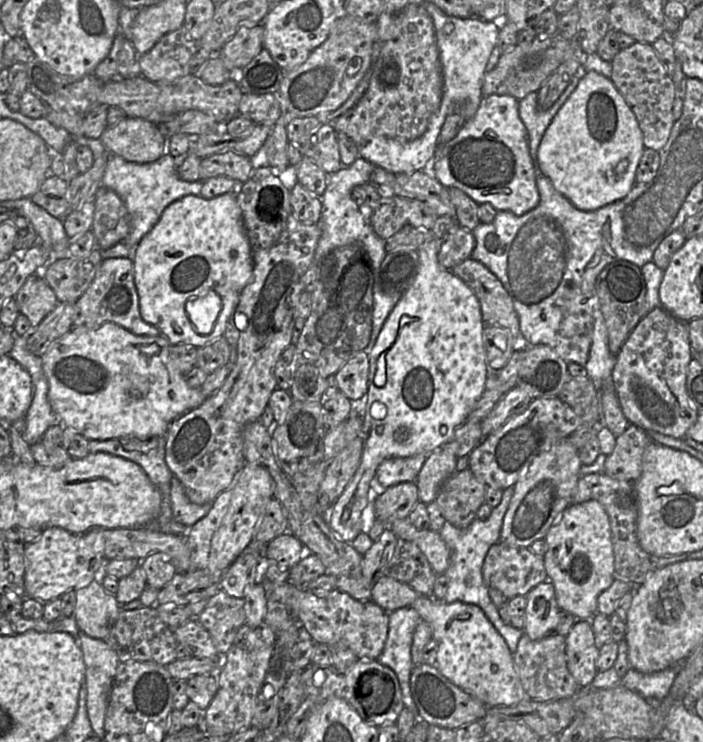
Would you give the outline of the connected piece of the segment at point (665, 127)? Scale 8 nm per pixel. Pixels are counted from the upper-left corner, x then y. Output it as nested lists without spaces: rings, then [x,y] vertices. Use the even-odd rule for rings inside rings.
[[[635,41],[627,48],[620,49],[611,61],[610,80],[629,105],[641,132],[645,148],[660,151],[666,144],[672,126],[675,86],[651,44]]]

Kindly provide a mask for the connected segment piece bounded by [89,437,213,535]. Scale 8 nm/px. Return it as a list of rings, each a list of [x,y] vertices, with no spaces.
[[[165,437],[155,449],[152,449],[147,453],[127,451],[123,448],[118,439],[89,440],[89,451],[91,453],[106,452],[116,456],[120,456],[137,463],[143,468],[151,482],[161,493],[161,512],[156,522],[156,527],[166,533],[187,535],[188,529],[197,521],[205,517],[213,505],[213,502],[206,504],[195,504],[189,500],[183,484],[176,476],[174,476],[174,474],[166,464]]]

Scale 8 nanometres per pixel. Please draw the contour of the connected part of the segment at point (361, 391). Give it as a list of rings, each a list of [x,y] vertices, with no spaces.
[[[360,351],[334,374],[338,390],[351,401],[359,400],[367,393],[369,369],[369,354]]]

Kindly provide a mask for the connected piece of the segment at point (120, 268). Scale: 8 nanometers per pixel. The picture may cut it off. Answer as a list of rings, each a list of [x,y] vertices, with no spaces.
[[[129,258],[104,259],[96,272],[92,284],[75,302],[75,306],[77,316],[74,321],[74,327],[83,326],[88,329],[97,329],[105,322],[112,322],[136,335],[162,335],[157,327],[141,318],[139,297],[134,282],[134,265]]]

